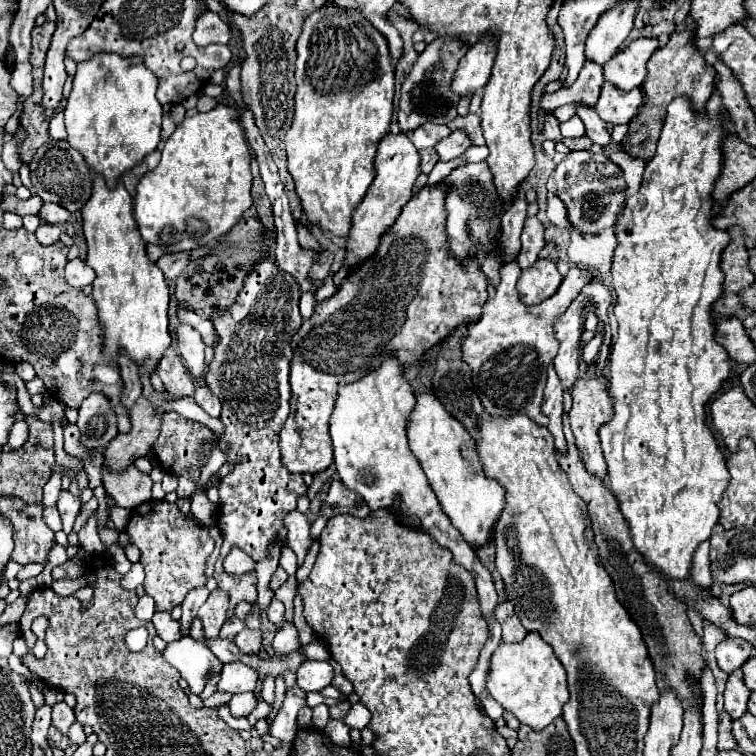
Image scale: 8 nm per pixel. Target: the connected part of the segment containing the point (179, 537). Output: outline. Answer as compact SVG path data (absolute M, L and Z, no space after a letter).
M150 499L134 509L126 533L142 553L142 567L146 573L144 589L156 601L156 611L172 611L182 603L192 587L206 583L206 559L214 551L214 539L204 527L194 525L168 501Z

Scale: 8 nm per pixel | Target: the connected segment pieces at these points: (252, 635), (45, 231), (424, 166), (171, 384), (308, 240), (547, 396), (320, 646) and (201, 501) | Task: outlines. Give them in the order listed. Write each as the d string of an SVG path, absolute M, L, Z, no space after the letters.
M244 629L234 637L234 643L238 645L240 651L258 655L260 647L262 647L262 631L260 629Z
M42 223L38 229L36 229L36 237L42 245L52 245L58 241L58 235L60 235L60 227L58 225L48 225L48 223Z
M420 149L420 171L430 173L432 167L438 163L438 153L436 149Z
M168 347L162 359L156 365L156 373L160 375L166 391L176 395L178 399L182 397L192 397L194 395L194 383L190 375L186 373L182 359L174 347Z
M296 221L296 231L300 233L300 245L302 245L304 249L314 249L314 251L320 251L320 249L322 249L320 243L310 235L310 231L308 231L300 221Z
M552 365L548 369L548 381L546 381L546 389L544 389L542 413L550 419L548 429L556 439L556 451L566 453L568 443L566 443L564 431L562 431L562 387L558 387L558 375L554 375Z
M316 639L314 643L302 647L302 653L304 653L308 659L316 659L316 661L330 661L330 651L328 651L326 643L322 643L320 639Z
M194 492L191 498L190 511L204 526L214 526L217 506L211 503L205 492Z

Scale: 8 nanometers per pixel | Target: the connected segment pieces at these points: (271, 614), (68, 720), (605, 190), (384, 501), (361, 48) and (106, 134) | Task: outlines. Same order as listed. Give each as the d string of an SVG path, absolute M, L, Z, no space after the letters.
M274 597L272 603L268 605L266 613L268 613L268 619L270 619L272 623L282 623L282 621L284 621L284 603Z
M60 701L60 703L56 703L56 705L52 707L52 725L58 727L62 733L68 733L68 727L70 727L74 721L76 721L74 711L72 711L64 701Z
M570 151L566 159L558 163L554 179L558 185L558 197L568 209L568 221L572 227L580 229L582 233L598 233L604 227L616 223L616 215L622 211L624 205L626 183L622 179L620 167L610 159L610 153Z
M386 359L378 369L370 371L362 379L354 381L352 385L344 385L338 391L338 399L334 405L334 413L330 417L330 437L334 441L334 463L338 469L340 479L364 497L372 511L376 509L390 509L394 505L400 507L402 515L416 515L422 519L422 529L430 533L442 547L450 549L454 561L466 567L472 577L476 579L478 599L482 607L482 615L490 627L490 637L480 651L478 665L470 673L472 691L484 709L484 713L496 721L502 717L504 709L500 703L492 699L486 689L486 675L490 671L490 657L494 649L500 645L500 623L494 617L494 607L498 603L498 595L492 583L490 571L480 563L476 551L464 541L464 537L452 527L450 519L440 509L440 503L418 463L414 453L408 447L406 439L406 417L414 407L414 391L408 383L404 369L398 359Z
M324 5L318 11L310 13L304 21L302 33L296 41L296 51L298 51L298 61L296 61L296 83L298 83L298 91L296 91L296 111L294 111L294 121L290 131L286 133L286 157L288 157L288 173L292 175L294 183L296 183L296 193L302 201L302 209L308 221L318 223L320 229L330 231L334 235L346 237L350 231L350 223L352 223L352 211L354 207L364 199L366 189L370 187L370 183L374 181L374 157L376 157L376 149L378 143L382 141L382 137L388 133L388 127L392 123L392 97L394 97L394 67L392 67L392 59L390 59L390 51L388 51L388 41L386 37L372 27L372 23L356 9L344 9L338 5Z
M98 53L78 63L74 87L64 111L68 143L78 149L88 167L102 173L110 189L116 179L152 153L160 141L162 105L156 99L158 79L140 57Z

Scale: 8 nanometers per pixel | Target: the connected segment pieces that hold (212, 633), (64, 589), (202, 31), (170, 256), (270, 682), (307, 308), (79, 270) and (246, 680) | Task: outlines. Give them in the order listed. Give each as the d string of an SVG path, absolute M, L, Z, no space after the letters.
M214 589L210 593L210 597L206 599L206 603L198 611L198 618L204 625L204 635L208 639L216 639L218 633L220 633L222 623L226 621L226 611L228 611L228 607L224 603L226 595L218 593L218 591L222 591L222 589Z
M82 575L82 577L78 577L78 579L54 579L52 581L52 589L54 589L54 593L58 595L58 597L72 597L78 589L82 589L82 587L86 587L88 583L86 583L86 577Z
M206 11L200 15L194 31L194 43L210 45L210 43L228 43L230 39L230 27L212 11Z
M164 253L164 255L156 261L156 265L162 269L162 273L164 273L164 277L166 277L168 281L178 279L178 275L186 269L188 263L190 263L188 253Z
M268 675L264 681L262 681L262 691L260 691L262 699L274 707L274 677Z
M302 293L300 311L302 311L304 319L308 319L312 315L312 311L314 311L314 293Z
M74 259L66 265L66 281L72 285L72 287L86 287L94 281L96 273L82 261L82 259Z
M232 661L222 667L222 679L218 683L218 691L228 693L242 693L242 691L254 691L258 683L258 671L240 663Z

